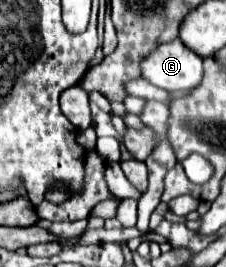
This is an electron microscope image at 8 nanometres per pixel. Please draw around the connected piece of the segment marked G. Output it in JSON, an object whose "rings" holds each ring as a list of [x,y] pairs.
{"rings":[[[180,40],[168,42],[142,64],[144,78],[168,92],[190,92],[204,78],[202,58],[186,48]]]}

